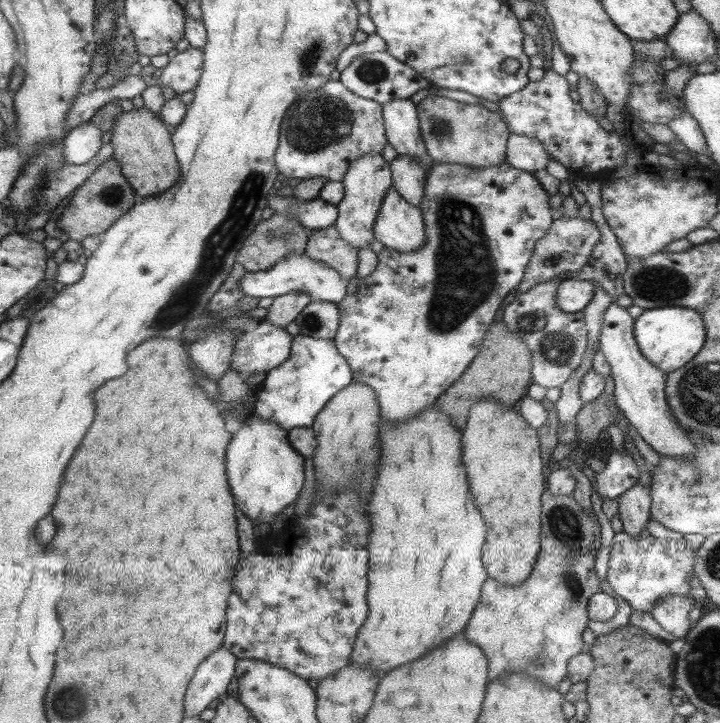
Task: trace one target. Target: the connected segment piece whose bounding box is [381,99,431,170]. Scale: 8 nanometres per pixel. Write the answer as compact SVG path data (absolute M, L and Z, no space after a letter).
M409 99L391 100L381 104L381 108L386 143L395 149L397 155L421 162L427 170L431 161L421 140L416 104Z

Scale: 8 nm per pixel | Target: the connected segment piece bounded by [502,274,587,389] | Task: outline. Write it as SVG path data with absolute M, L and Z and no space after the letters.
M559 274L553 280L539 282L517 294L502 314L507 330L519 336L529 350L532 383L545 389L560 388L571 377L571 373L581 365L587 346L583 312L563 312L557 308L557 287L563 277L567 274Z

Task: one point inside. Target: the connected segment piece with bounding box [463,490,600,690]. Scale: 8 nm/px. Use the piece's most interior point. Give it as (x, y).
(534, 628)

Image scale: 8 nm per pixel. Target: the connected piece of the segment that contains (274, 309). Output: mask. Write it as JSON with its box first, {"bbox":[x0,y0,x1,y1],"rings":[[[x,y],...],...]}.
{"bbox":[265,291,310,328],"rings":[[[293,291],[277,296],[266,308],[265,321],[269,321],[271,325],[285,328],[301,312],[301,308],[307,306],[310,301],[309,293],[301,291]]]}

